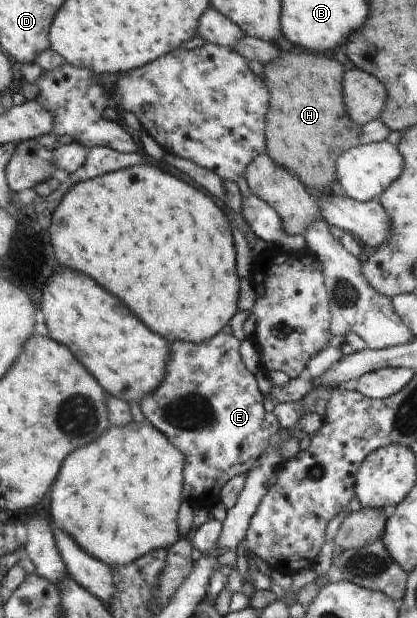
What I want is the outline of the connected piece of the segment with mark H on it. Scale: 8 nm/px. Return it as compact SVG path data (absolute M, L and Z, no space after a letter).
M298 49L294 52L281 50L281 56L264 68L262 80L270 96L269 112L265 117L266 153L277 166L295 174L310 191L330 191L332 182L336 180L337 158L344 150L360 145L361 127L349 118L343 102L343 65L332 55Z

